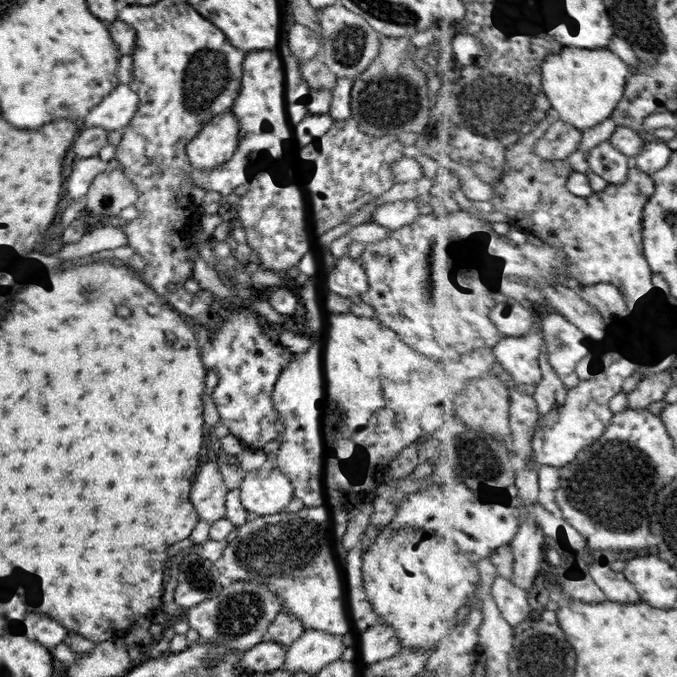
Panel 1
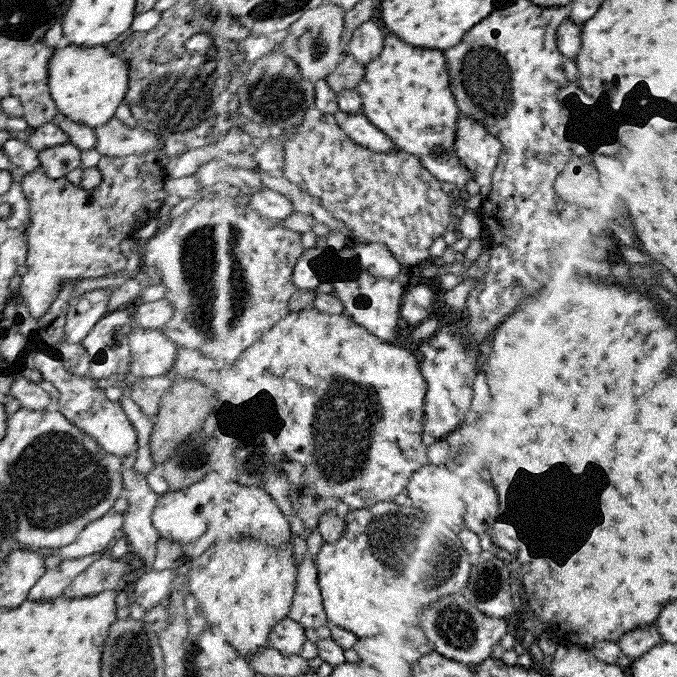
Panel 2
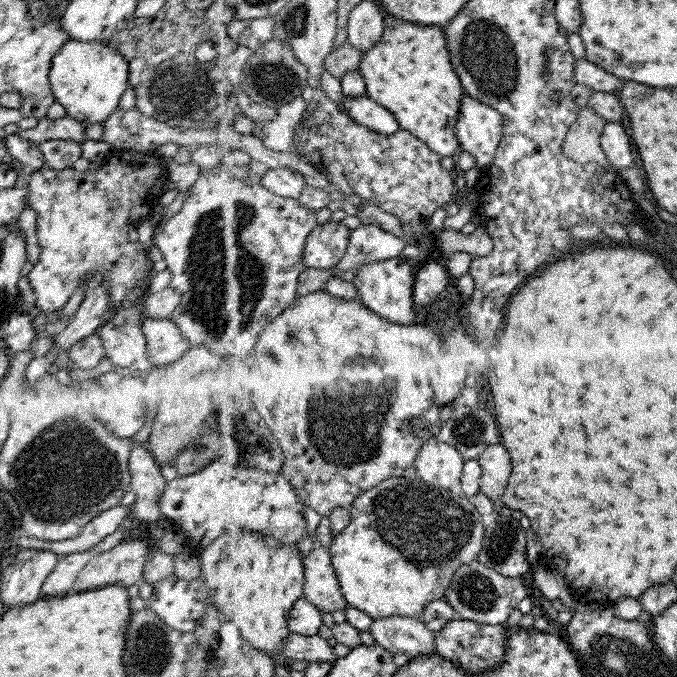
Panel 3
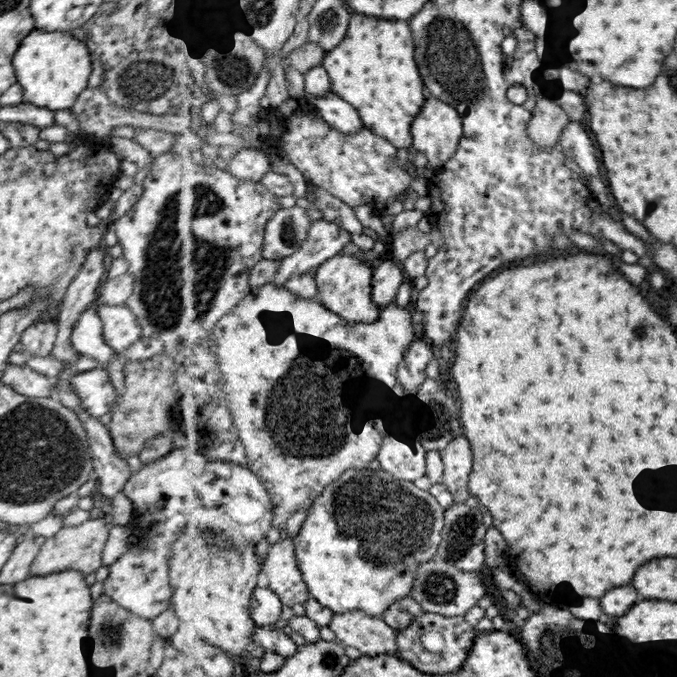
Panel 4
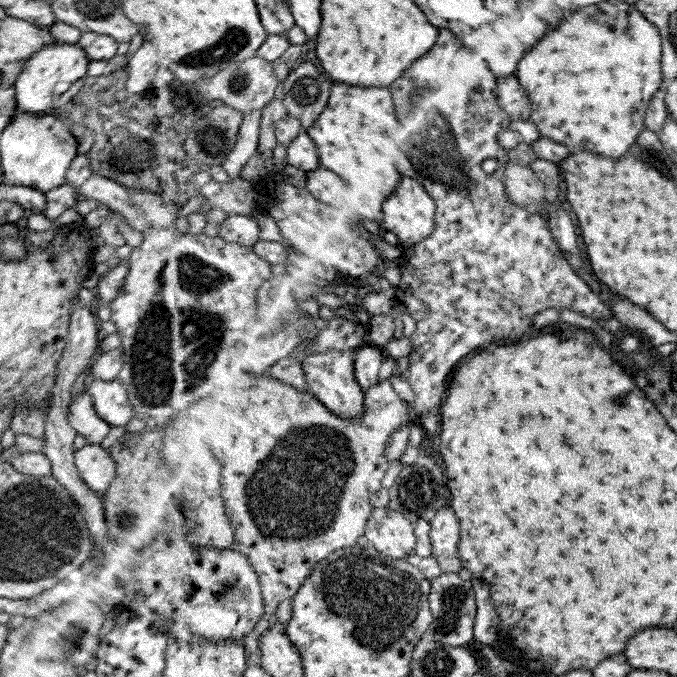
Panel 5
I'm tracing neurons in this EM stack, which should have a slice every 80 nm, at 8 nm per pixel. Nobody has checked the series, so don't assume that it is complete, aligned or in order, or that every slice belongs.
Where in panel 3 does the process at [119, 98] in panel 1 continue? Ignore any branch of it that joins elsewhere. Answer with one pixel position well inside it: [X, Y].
[601, 81]

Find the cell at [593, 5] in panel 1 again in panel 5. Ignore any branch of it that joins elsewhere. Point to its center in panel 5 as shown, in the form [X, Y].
[51, 75]

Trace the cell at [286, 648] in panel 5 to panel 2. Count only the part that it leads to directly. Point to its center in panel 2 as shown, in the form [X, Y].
[307, 608]

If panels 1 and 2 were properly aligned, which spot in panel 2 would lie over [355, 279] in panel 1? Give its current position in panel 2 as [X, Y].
[302, 271]

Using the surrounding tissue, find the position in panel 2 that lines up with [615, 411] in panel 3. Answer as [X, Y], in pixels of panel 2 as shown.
[607, 457]

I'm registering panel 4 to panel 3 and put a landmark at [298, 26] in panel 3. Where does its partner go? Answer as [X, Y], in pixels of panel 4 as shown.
[261, 15]

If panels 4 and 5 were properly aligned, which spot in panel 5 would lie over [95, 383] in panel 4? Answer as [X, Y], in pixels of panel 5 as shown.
[89, 458]

